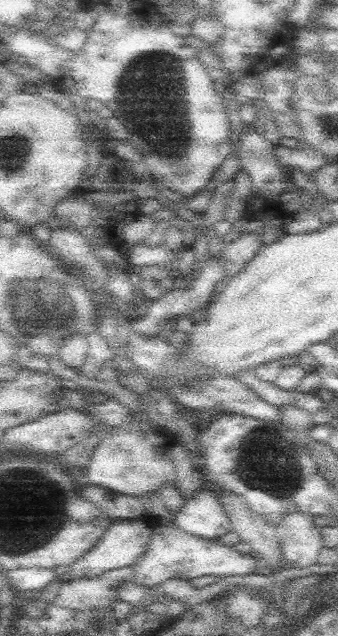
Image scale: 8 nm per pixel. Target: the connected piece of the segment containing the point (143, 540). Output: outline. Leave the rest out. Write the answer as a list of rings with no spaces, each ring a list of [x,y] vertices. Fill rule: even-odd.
[[[146,514],[135,520],[115,521],[112,526],[109,526],[109,529],[103,534],[97,545],[89,550],[86,555],[77,559],[65,575],[61,575],[62,582],[71,582],[79,580],[79,578],[97,578],[97,576],[105,574],[105,572],[137,563],[137,560],[144,554],[147,545],[149,545],[149,518],[145,517]]]

